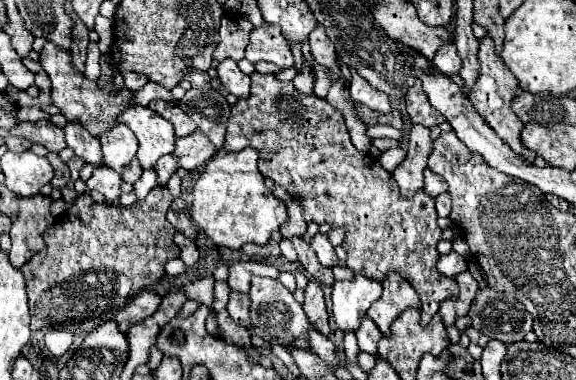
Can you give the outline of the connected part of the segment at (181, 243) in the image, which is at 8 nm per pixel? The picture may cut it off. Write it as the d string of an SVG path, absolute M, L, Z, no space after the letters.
M175 233L175 243L177 243L177 247L181 249L179 259L185 263L185 267L193 267L193 265L197 263L197 259L199 259L197 245L195 245L191 239L183 237L181 233Z

